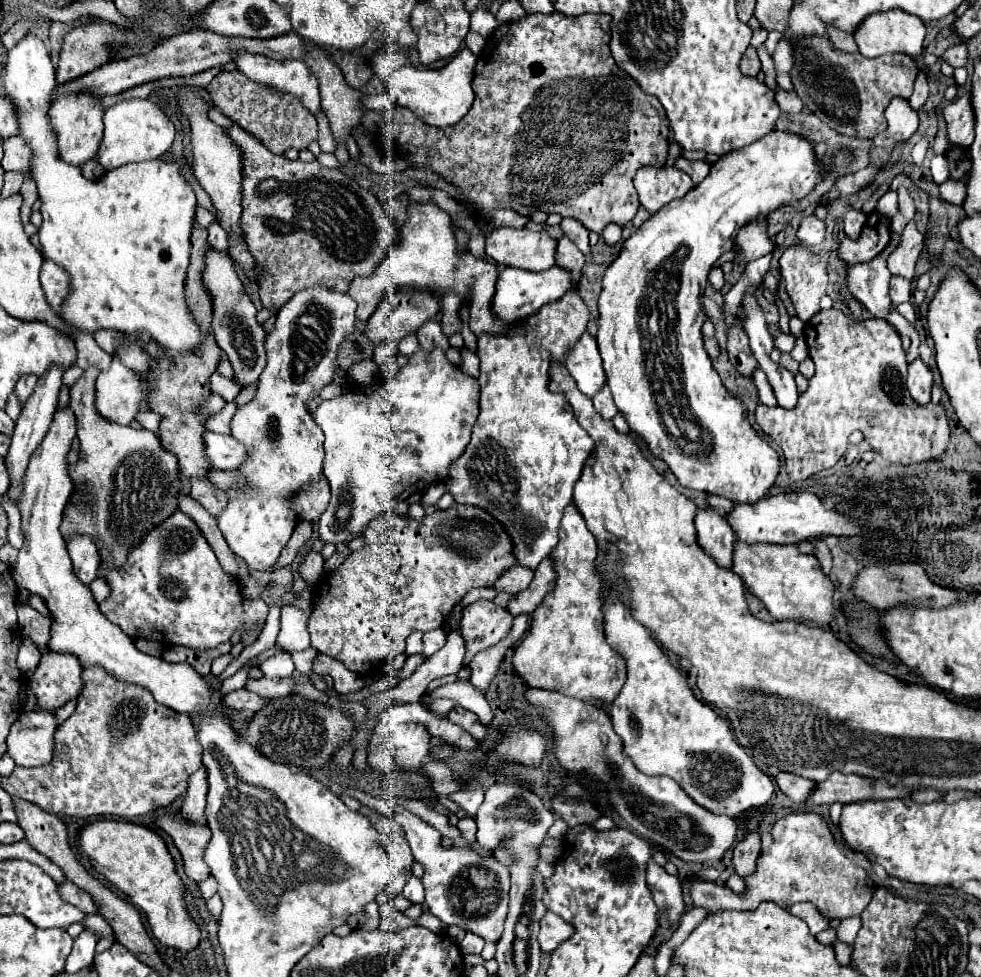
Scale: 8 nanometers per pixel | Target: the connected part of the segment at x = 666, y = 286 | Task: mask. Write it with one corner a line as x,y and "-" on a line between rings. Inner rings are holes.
773,130
765,138
745,148
719,156
719,160
711,164
709,176
699,182
685,198
669,202
665,210
653,214
631,238
623,242
621,254
605,270
603,290
597,302
599,320
595,338
607,384
619,412
627,418
631,430
649,444
653,456
669,464
671,472
683,488
723,496
735,504
755,504
775,484
781,466
779,454
753,430
745,418
743,402
737,396
729,396
721,384
719,374
711,366
709,354
703,348
701,324
707,318
703,312
703,290
707,286
707,276
713,262
719,260
721,254
735,248
733,234
737,234
745,222
757,216
767,216
781,204
805,198
821,180
823,170
815,160
813,144
799,134
-
659,404
689,406
689,426
695,424
697,428
695,440
691,442
701,446
699,452
683,454
661,420

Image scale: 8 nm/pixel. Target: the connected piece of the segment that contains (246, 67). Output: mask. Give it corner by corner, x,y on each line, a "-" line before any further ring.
235,50
233,52
233,62
237,66
239,72
243,72
247,78
261,82
265,86
273,86
281,92
289,92
293,96
297,96
303,106
307,110
311,110
311,114
319,114
321,110
321,102
319,102
319,82
317,78
311,74
311,70
301,62
301,60
285,60
285,62
277,62
273,58
265,58
261,54
251,54
247,50

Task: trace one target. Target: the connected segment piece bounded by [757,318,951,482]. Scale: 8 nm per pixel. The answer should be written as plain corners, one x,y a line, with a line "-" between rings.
869,318
863,322
809,322
805,324
805,338
809,344
809,356
815,362
815,376
809,380
807,392
799,396
793,410
757,406
757,424
771,436
771,440
783,450
787,474
793,482
807,480
811,474
831,468
845,454
849,434
861,430
871,448
887,462
893,464
917,464
941,456
949,442
949,422
941,404
927,404
927,408
911,402
905,394
907,360
901,348
899,334
887,320

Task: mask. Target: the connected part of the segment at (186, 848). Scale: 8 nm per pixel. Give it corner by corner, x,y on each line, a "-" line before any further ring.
167,812
159,816
157,824
173,838
177,850
181,852
185,874
195,880
203,882
209,878
209,866
203,862
203,850
209,842
209,828
207,826
189,826
189,822
181,822
177,812

